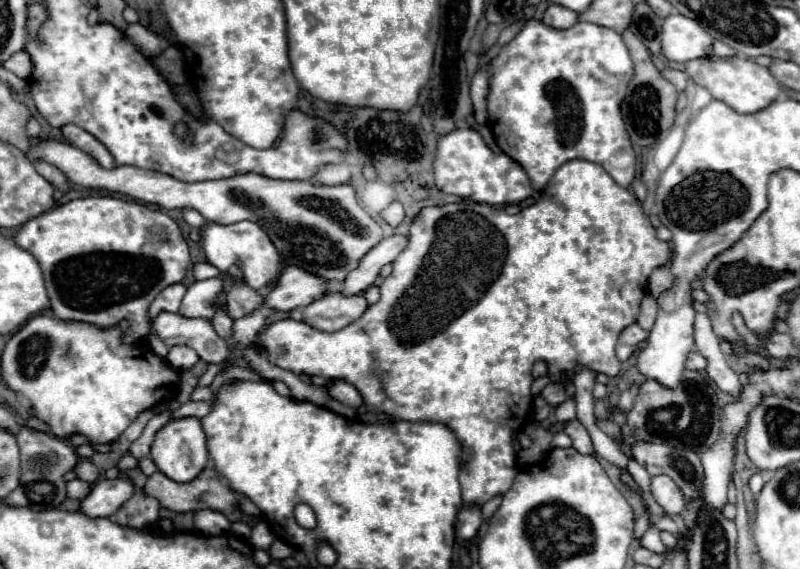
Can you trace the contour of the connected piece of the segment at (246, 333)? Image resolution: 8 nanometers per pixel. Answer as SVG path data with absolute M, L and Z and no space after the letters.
M261 308L259 310L253 310L251 314L247 314L243 318L233 320L233 336L227 338L229 346L231 344L245 346L245 344L255 342L257 334L265 328L265 324L267 324L267 312L261 310Z

